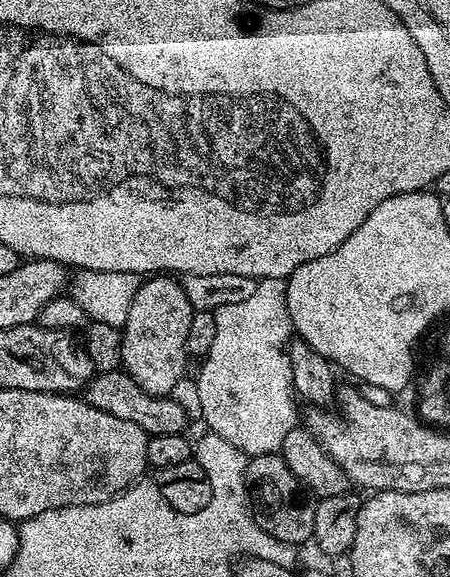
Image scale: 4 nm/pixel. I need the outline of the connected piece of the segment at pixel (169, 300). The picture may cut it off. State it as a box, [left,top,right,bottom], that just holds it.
[121,274,193,396]

